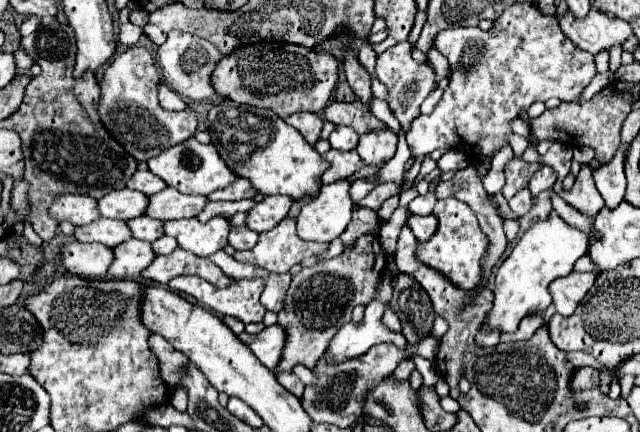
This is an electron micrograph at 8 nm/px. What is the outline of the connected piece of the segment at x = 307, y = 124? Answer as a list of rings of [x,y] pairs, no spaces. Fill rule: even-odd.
[[[296,112],[292,116],[286,116],[284,122],[290,124],[292,128],[296,128],[304,136],[304,140],[312,146],[316,144],[320,130],[322,130],[322,124],[324,124],[318,114],[310,114],[310,112]]]

